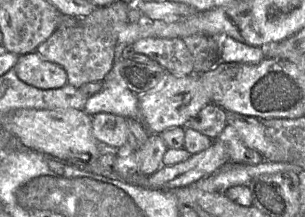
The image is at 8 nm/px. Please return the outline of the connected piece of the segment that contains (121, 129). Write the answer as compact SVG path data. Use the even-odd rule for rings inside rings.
M102 112L92 116L93 135L106 149L121 148L127 142L127 118Z

